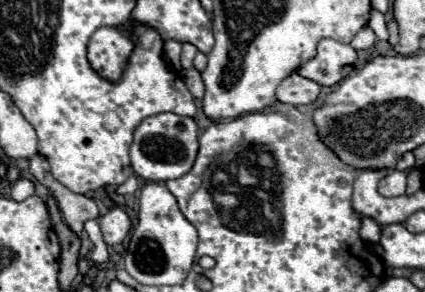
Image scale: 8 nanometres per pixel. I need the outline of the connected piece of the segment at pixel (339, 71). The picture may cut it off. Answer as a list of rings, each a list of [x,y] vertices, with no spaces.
[[[323,38],[317,44],[317,54],[305,64],[301,64],[297,72],[321,86],[335,86],[345,78],[345,70],[351,68],[355,60],[357,52],[349,44]]]

